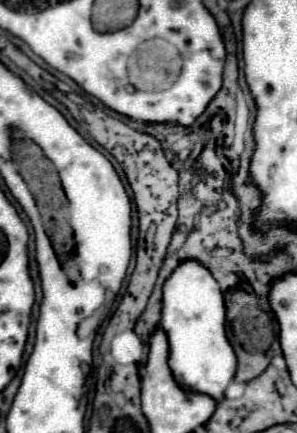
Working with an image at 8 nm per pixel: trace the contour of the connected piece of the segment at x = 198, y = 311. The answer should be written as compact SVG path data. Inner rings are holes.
M196 259L182 261L164 283L162 329L170 345L170 367L174 379L194 393L206 393L216 401L224 397L236 373L236 355L226 337L226 307L218 281Z

